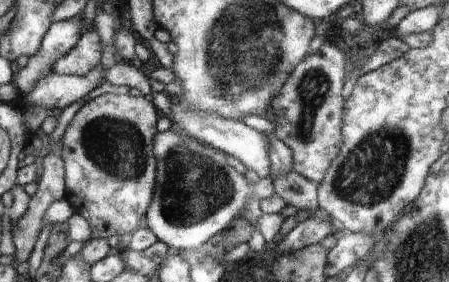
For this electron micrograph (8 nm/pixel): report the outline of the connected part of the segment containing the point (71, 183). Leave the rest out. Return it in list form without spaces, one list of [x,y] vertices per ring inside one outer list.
[[[104,93],[85,102],[69,122],[61,140],[61,158],[66,176],[64,199],[71,204],[74,214],[81,215],[89,222],[93,239],[108,239],[132,233],[139,227],[140,219],[146,216],[155,188],[153,138],[158,133],[156,124],[161,115],[152,99],[143,94],[137,97],[130,93]]]

